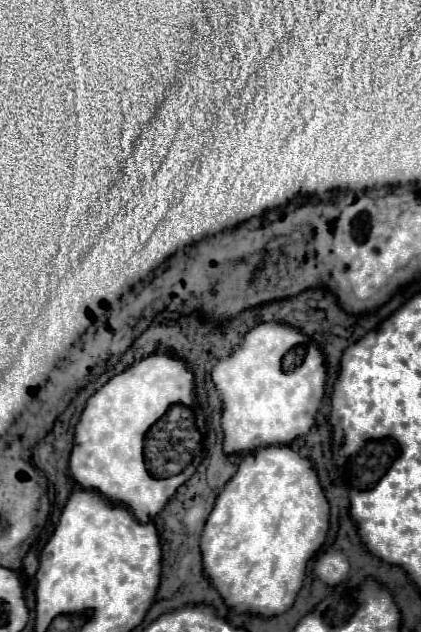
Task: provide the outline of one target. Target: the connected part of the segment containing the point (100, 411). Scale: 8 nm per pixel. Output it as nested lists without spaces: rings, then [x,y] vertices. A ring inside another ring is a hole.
[[[152,353],[126,371],[114,375],[86,403],[76,425],[70,473],[78,485],[96,489],[112,501],[128,505],[138,521],[154,519],[176,489],[194,473],[194,467],[160,481],[150,475],[144,461],[144,435],[164,415],[164,427],[196,427],[192,409],[196,381],[188,363],[170,353]]]

